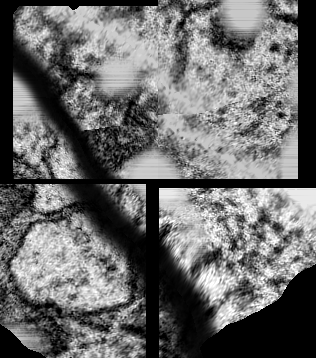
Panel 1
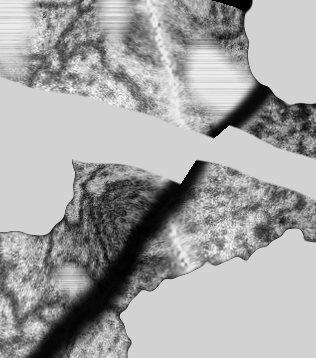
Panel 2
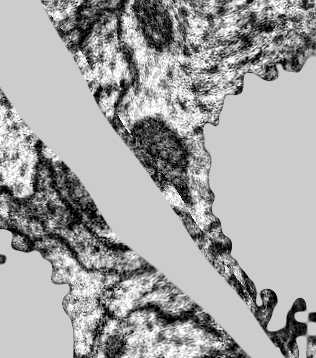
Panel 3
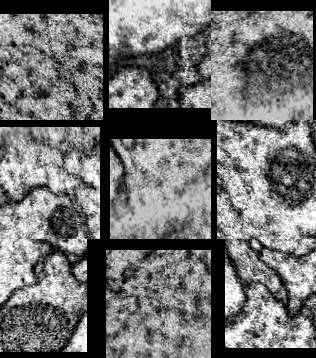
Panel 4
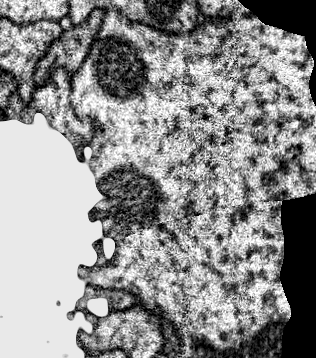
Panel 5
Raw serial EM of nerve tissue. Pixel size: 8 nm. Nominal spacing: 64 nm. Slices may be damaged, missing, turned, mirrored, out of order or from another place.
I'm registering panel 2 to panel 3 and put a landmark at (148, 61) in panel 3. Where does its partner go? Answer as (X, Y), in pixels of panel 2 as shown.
(156, 90)

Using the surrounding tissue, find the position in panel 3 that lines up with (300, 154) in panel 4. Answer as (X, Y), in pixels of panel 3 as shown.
(148, 2)

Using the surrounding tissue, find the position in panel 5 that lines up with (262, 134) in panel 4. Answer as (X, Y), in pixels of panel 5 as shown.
(145, 29)

